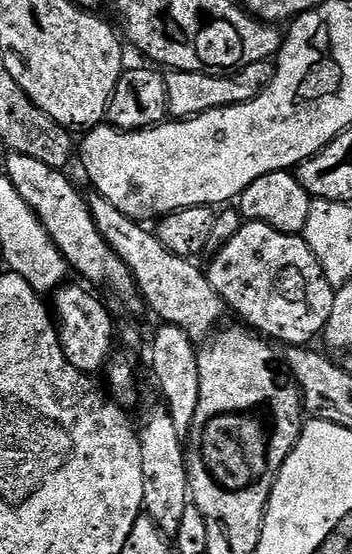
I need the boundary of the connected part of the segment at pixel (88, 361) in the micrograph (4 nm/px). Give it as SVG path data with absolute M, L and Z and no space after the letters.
M68 283L54 293L53 320L57 325L59 344L65 358L78 372L96 374L108 367L112 359L111 347L117 344L117 324L111 321L111 312L86 287Z

